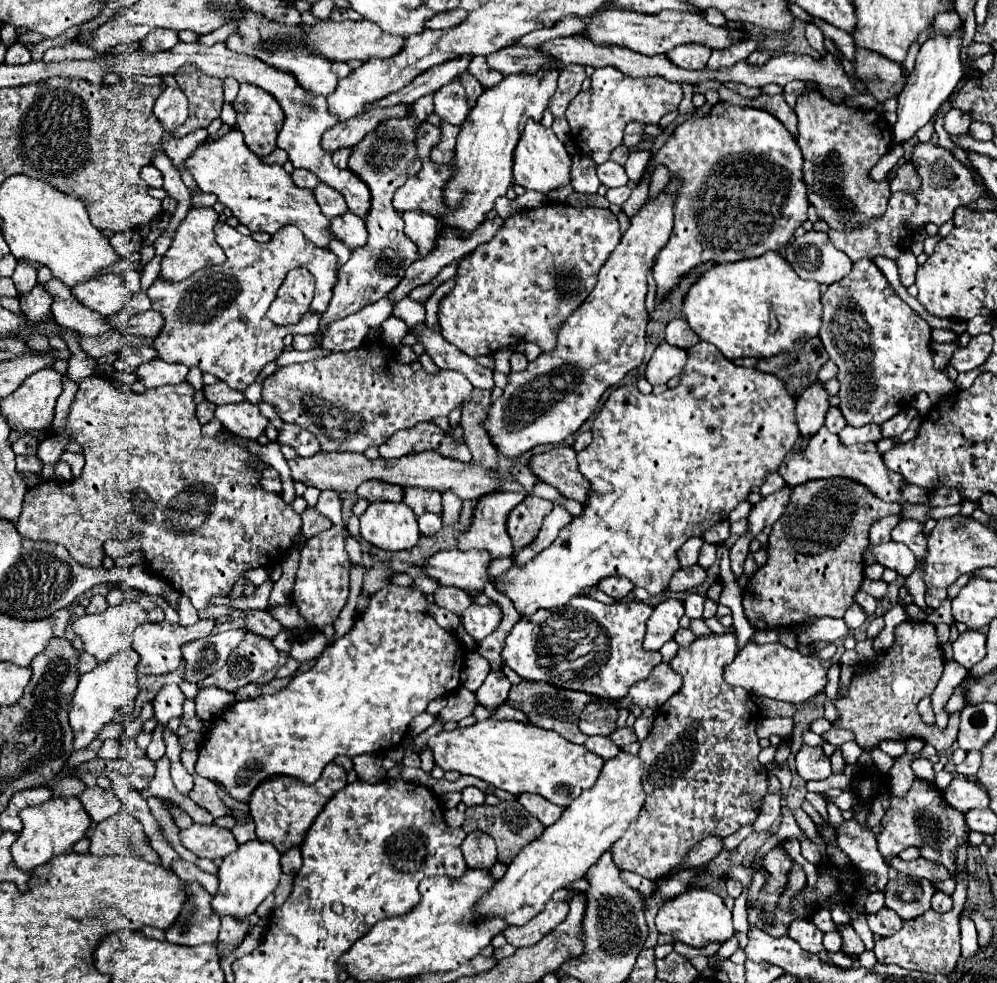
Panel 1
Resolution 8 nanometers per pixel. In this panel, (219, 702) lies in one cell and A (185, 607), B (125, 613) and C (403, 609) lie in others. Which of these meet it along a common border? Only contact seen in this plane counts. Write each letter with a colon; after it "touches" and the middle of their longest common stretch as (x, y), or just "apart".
A: apart
B: apart
C: touches (224, 711)

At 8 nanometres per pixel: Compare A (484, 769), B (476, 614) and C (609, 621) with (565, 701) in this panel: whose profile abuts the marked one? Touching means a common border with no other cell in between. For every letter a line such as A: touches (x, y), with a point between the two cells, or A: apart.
A: touches (557, 733)
B: apart
C: touches (563, 687)

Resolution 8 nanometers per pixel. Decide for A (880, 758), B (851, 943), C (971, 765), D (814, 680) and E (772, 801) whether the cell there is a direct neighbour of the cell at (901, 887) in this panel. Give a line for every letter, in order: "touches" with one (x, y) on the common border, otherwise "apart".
A: apart
B: apart
C: apart
D: apart
E: apart

